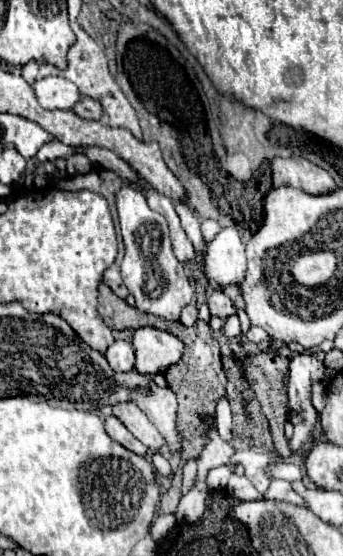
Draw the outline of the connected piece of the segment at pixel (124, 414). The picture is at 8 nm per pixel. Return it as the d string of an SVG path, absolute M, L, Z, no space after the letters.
M118 403L112 407L112 413L126 425L126 429L138 437L150 451L158 451L164 443L164 437L152 425L152 421L138 409L134 403Z

